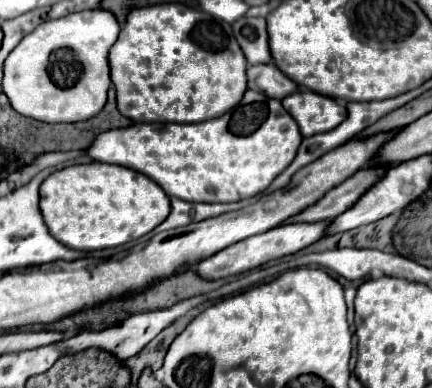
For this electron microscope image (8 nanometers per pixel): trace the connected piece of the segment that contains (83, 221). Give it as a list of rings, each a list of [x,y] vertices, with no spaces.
[[[105,162],[57,170],[41,184],[41,212],[49,234],[67,248],[83,252],[115,248],[145,236],[167,218],[169,208],[167,194],[151,178]]]

